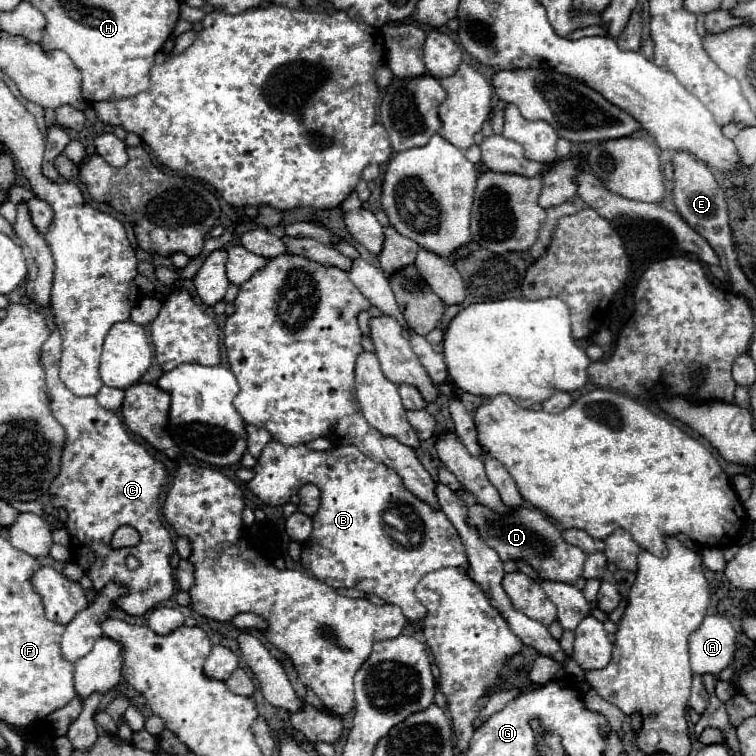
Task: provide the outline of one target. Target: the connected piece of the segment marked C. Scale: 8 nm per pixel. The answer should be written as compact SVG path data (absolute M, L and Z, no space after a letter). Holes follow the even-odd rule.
M54 330L42 346L40 360L46 372L50 410L66 428L66 446L62 452L62 470L50 486L50 502L54 508L66 508L72 558L78 566L82 566L86 576L92 578L94 590L104 588L104 584L112 580L128 584L132 592L122 596L116 604L126 614L144 616L156 604L166 602L176 588L174 568L170 564L174 544L160 514L160 494L166 484L166 466L150 456L150 452L132 438L118 414L102 408L96 396L80 398L66 388L58 376L60 354L62 338L60 332ZM124 524L138 530L140 544L134 548L114 550L110 546L112 534ZM130 554L140 560L136 570L126 566L126 556Z

